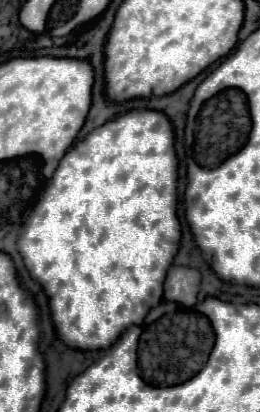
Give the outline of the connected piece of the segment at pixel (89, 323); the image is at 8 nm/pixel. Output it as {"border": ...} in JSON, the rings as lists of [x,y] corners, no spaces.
{"border":[[[154,110],[126,112],[120,118],[106,122],[104,126],[100,126],[98,130],[88,134],[84,140],[76,142],[68,150],[68,154],[64,154],[62,162],[58,164],[58,170],[54,172],[54,178],[50,179],[50,184],[40,195],[29,214],[26,225],[23,226],[18,238],[18,252],[24,260],[30,276],[42,286],[44,294],[48,296],[56,336],[66,346],[76,348],[76,350],[106,350],[120,338],[120,334],[128,326],[142,322],[142,318],[148,314],[148,310],[154,308],[162,300],[162,282],[164,282],[168,266],[174,260],[174,254],[178,250],[178,240],[180,240],[180,222],[176,218],[176,168],[178,168],[178,160],[174,154],[172,124],[168,122],[168,118],[162,112],[154,112]]]}

